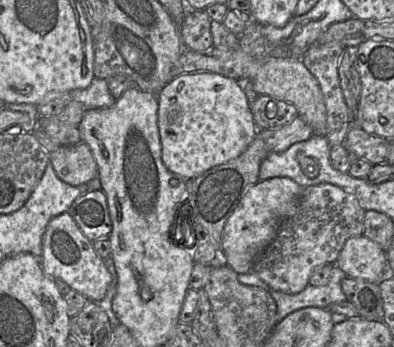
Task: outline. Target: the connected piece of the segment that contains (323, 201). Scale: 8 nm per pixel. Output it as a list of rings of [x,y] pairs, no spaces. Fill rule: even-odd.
[[[322,183],[303,188],[295,214],[280,225],[276,237],[258,256],[251,272],[272,290],[287,294],[301,292],[309,285],[309,278],[317,267],[335,265],[346,241],[363,234],[364,215],[365,211],[356,197],[338,186]]]

